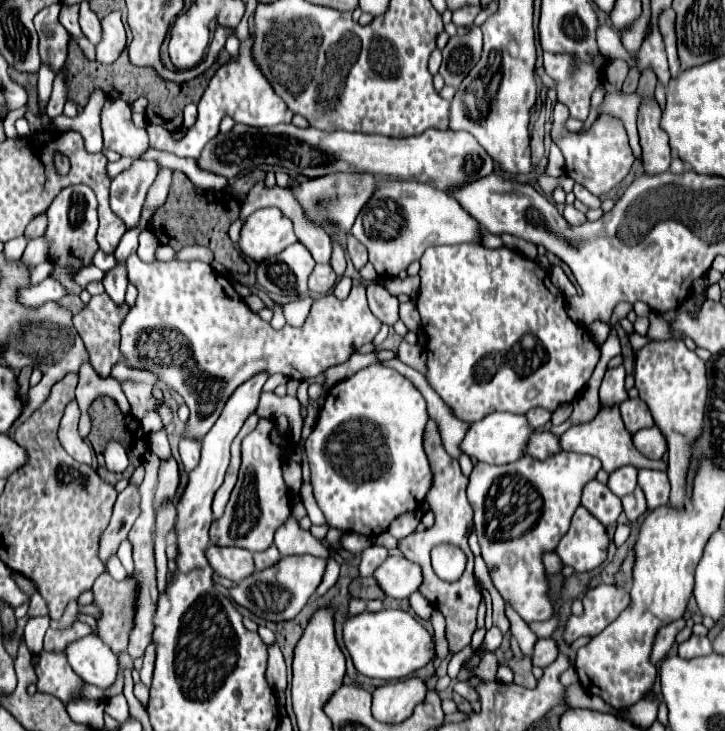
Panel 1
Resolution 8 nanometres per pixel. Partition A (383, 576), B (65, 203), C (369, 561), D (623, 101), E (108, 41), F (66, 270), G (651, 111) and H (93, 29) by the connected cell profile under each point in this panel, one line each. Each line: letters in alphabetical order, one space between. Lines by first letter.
A
B F
C
D
E
G
H

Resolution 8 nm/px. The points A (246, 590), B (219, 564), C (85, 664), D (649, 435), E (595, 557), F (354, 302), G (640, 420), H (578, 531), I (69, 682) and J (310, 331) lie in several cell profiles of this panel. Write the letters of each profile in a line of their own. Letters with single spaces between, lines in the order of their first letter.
A
B
C
D
E H
F J
G
I

